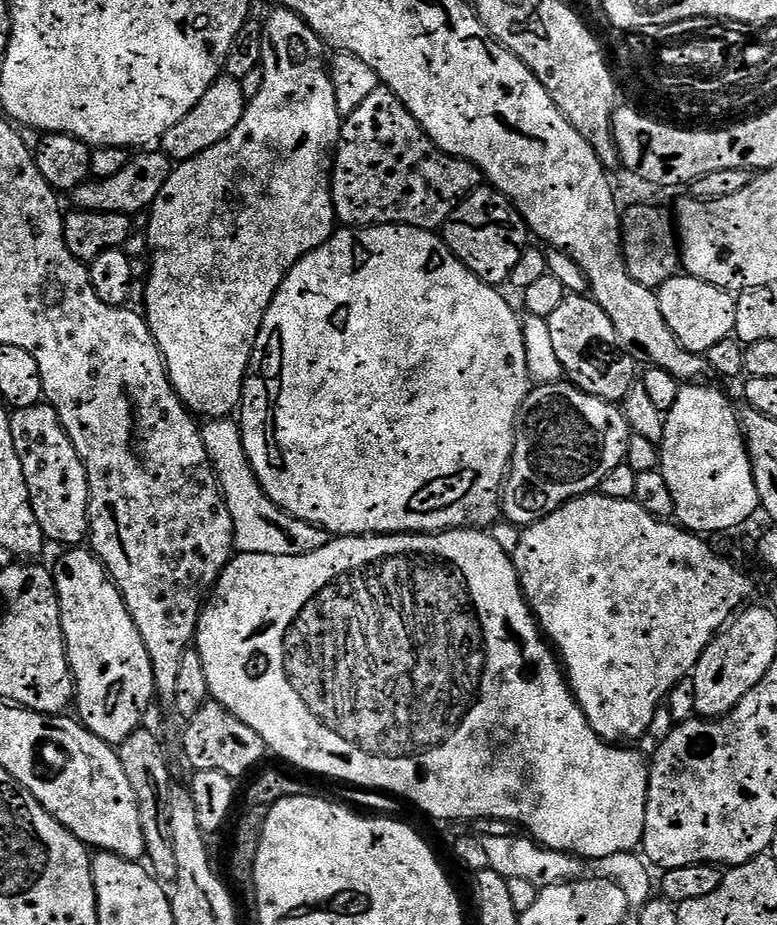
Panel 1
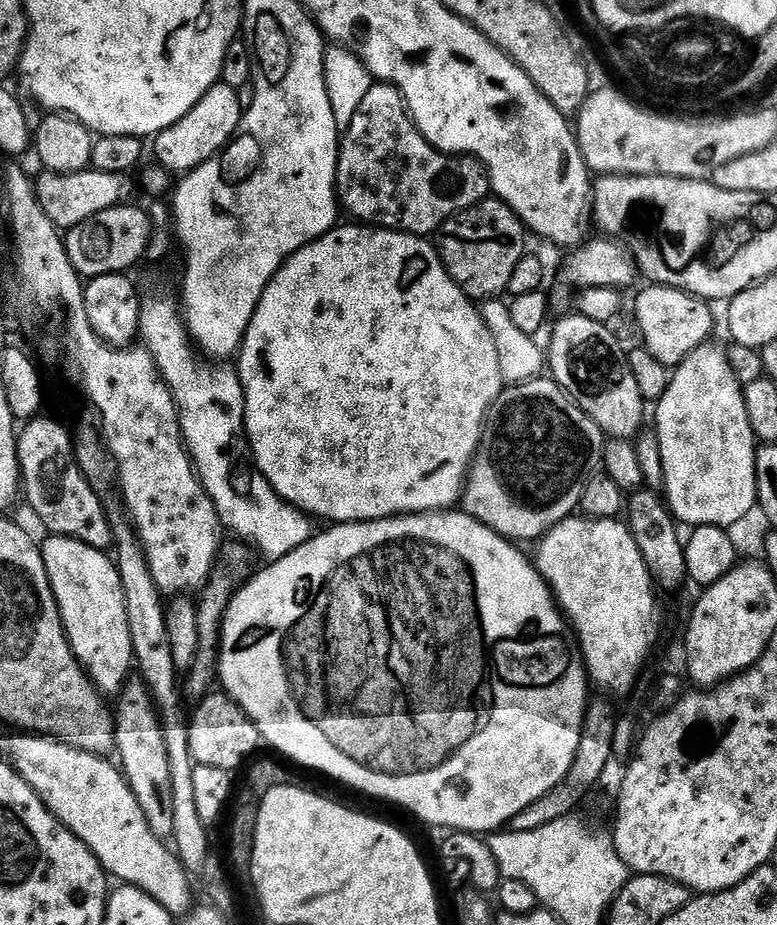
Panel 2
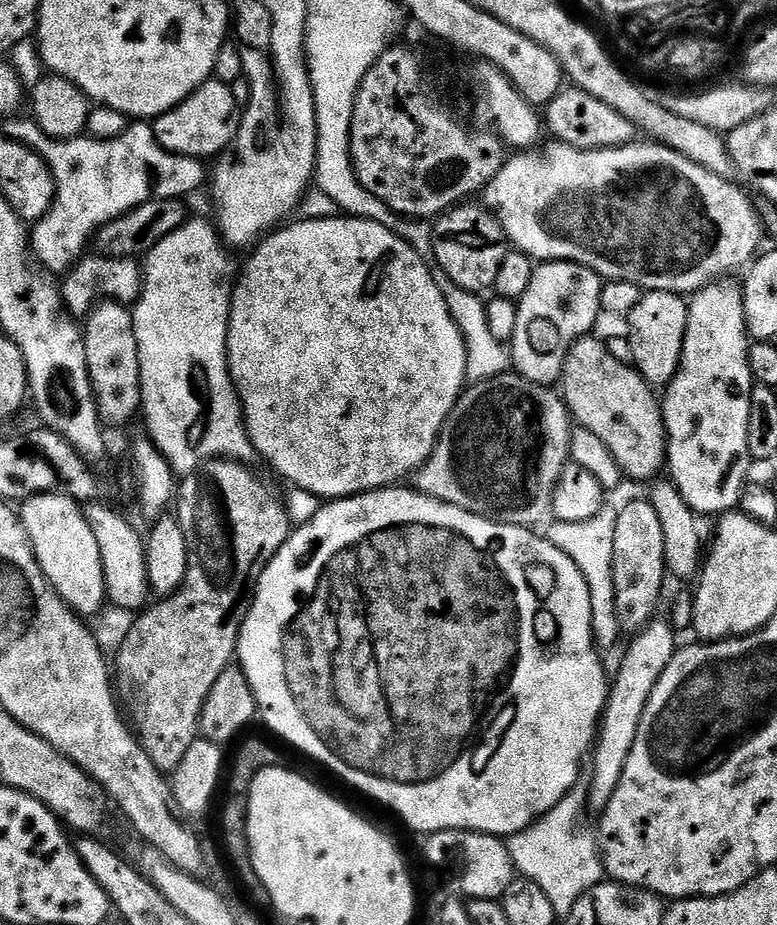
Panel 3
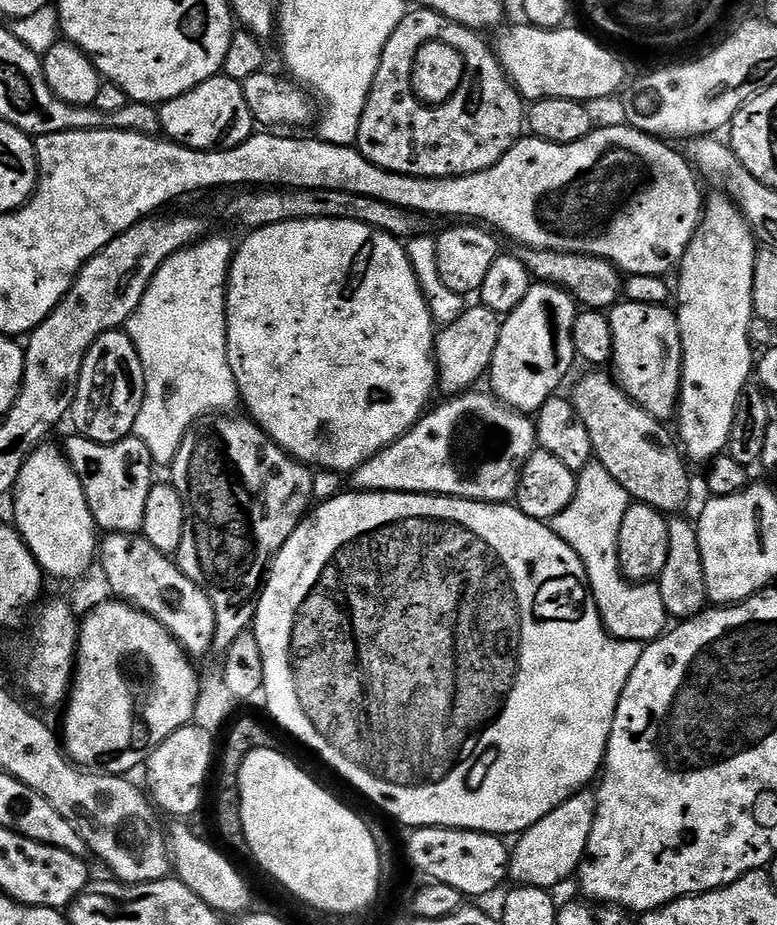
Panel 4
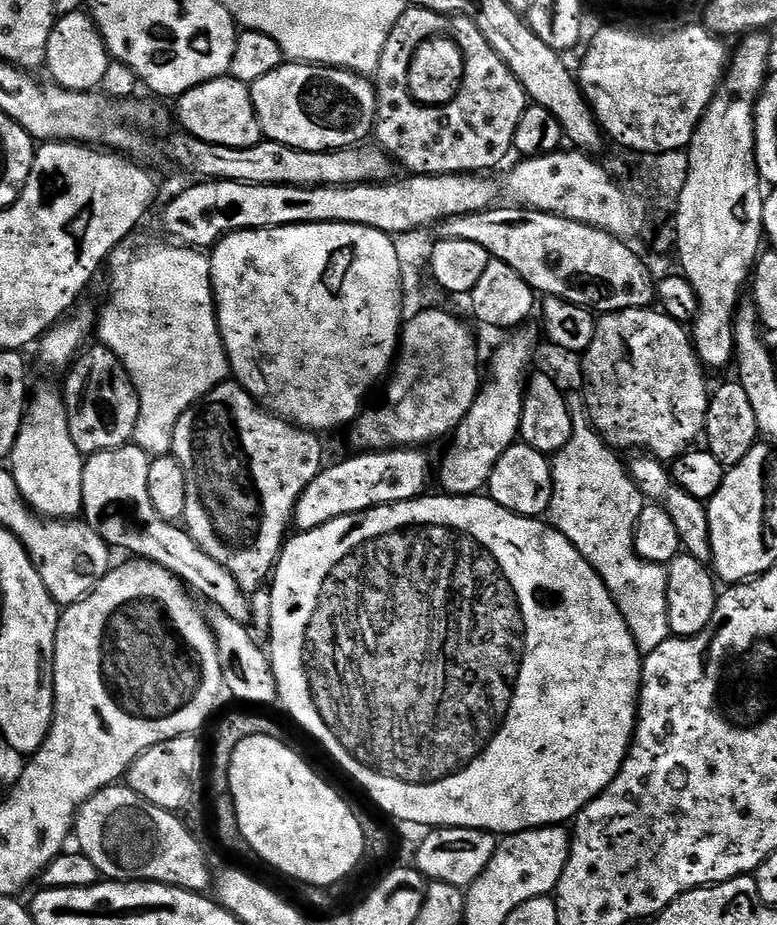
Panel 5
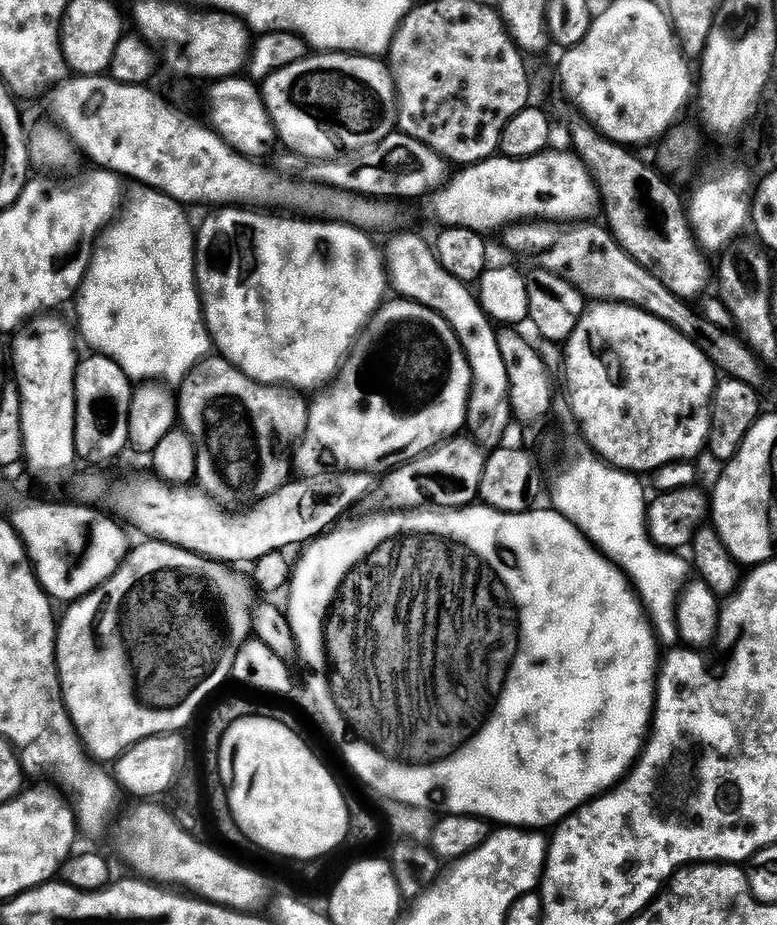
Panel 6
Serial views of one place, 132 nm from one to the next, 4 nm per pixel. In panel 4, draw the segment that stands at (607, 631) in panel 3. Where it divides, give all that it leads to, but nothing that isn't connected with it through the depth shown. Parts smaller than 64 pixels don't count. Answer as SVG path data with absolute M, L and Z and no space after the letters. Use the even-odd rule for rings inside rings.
M588 463L578 475L582 478L582 490L586 496L580 500L573 500L574 508L566 506L550 521L552 531L562 538L578 554L588 575L588 585L592 588L592 597L600 610L600 617L604 627L610 635L618 640L635 640L637 642L651 642L660 639L670 624L670 617L666 606L662 602L660 585L656 582L633 582L620 570L620 551L614 536L618 536L618 520L622 510L627 510L630 497L626 490L622 490L622 498L612 498L612 483L610 470L601 464ZM590 494L590 496L588 496ZM610 496L610 498L602 498ZM614 546L614 548L612 548ZM668 624L668 625L667 625Z

